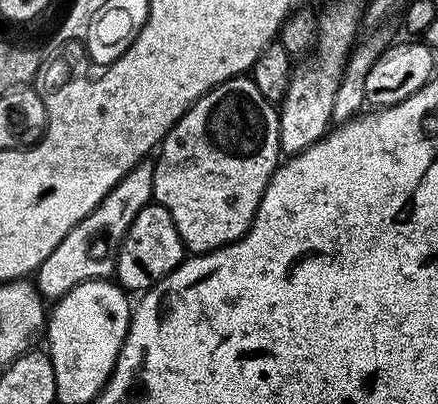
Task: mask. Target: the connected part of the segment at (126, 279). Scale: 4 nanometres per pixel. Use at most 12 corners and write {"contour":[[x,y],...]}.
{"contour":[[157,203],[132,219],[116,281],[141,295],[187,253]]}

